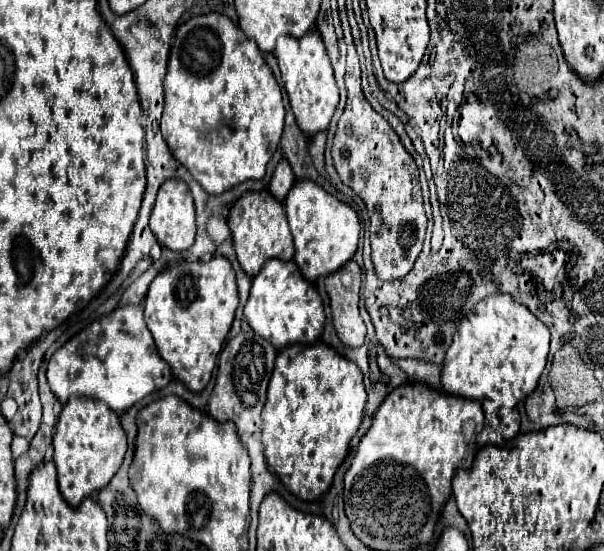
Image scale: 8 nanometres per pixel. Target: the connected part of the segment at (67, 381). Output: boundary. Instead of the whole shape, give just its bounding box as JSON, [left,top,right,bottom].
[47,304,171,412]

